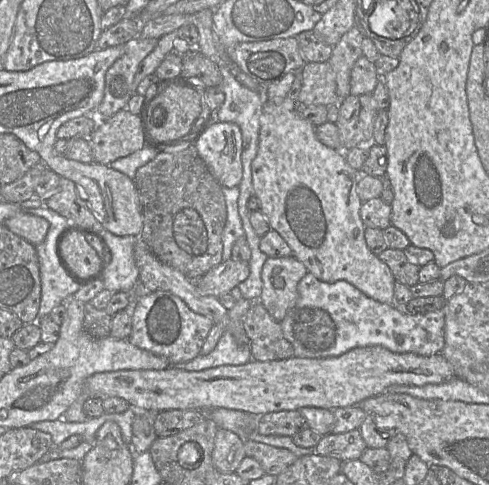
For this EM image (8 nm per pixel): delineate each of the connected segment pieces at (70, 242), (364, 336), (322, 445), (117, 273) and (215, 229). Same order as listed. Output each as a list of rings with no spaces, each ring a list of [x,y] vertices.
[[[71,231],[61,241],[64,259],[82,280],[91,280],[101,272],[101,260],[86,238]]]
[[[308,272],[298,283],[298,300],[279,322],[284,337],[290,342],[294,356],[300,358],[337,357],[356,347],[382,346],[394,353],[415,353],[431,356],[441,353],[445,346],[444,310],[411,314],[395,306],[378,302],[359,289],[340,280],[334,283],[320,281]]]
[[[359,430],[342,434],[329,433],[321,437],[314,448],[315,454],[332,457],[341,462],[360,459],[367,448]]]
[[[105,228],[100,234],[111,250],[111,261],[104,271],[102,282],[113,294],[128,293],[139,281],[139,269],[134,258],[134,247],[138,237],[117,236]]]
[[[195,145],[157,153],[136,171],[133,181],[142,205],[143,227],[139,239],[162,263],[179,270],[187,277],[202,277],[223,261],[222,232],[227,210],[222,186],[198,155]]]

